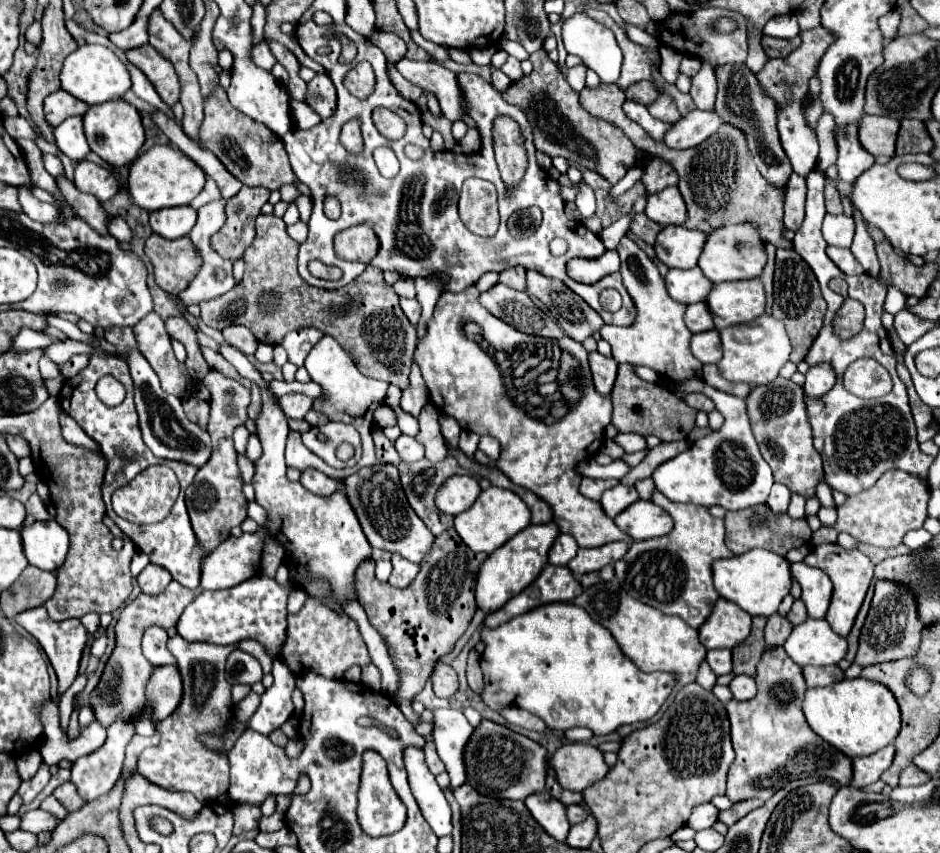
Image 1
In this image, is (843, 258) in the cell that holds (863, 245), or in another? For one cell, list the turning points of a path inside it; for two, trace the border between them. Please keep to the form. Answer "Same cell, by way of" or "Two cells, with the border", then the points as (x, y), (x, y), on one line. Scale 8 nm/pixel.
Two cells, with the border (850, 248), (850, 251), (852, 251), (854, 257), (856, 257), (856, 259), (862, 264), (862, 267), (864, 267), (865, 272)

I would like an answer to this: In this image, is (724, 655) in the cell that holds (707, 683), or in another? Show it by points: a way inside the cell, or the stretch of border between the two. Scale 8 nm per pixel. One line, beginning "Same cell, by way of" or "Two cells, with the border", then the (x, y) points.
Two cells, with the border (706, 660), (708, 662), (708, 665), (710, 666), (710, 669), (712, 669), (712, 671), (717, 676)

